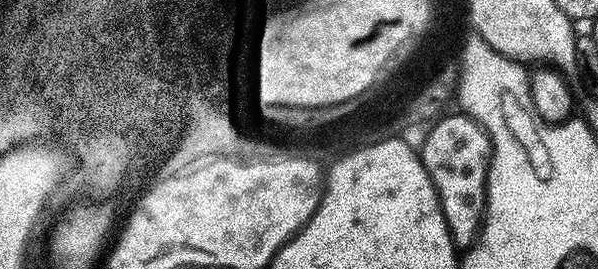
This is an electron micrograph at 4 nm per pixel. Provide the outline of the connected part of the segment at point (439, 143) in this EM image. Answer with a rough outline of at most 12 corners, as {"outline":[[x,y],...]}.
{"outline":[[462,112],[421,157],[456,247],[479,241],[491,138]]}

